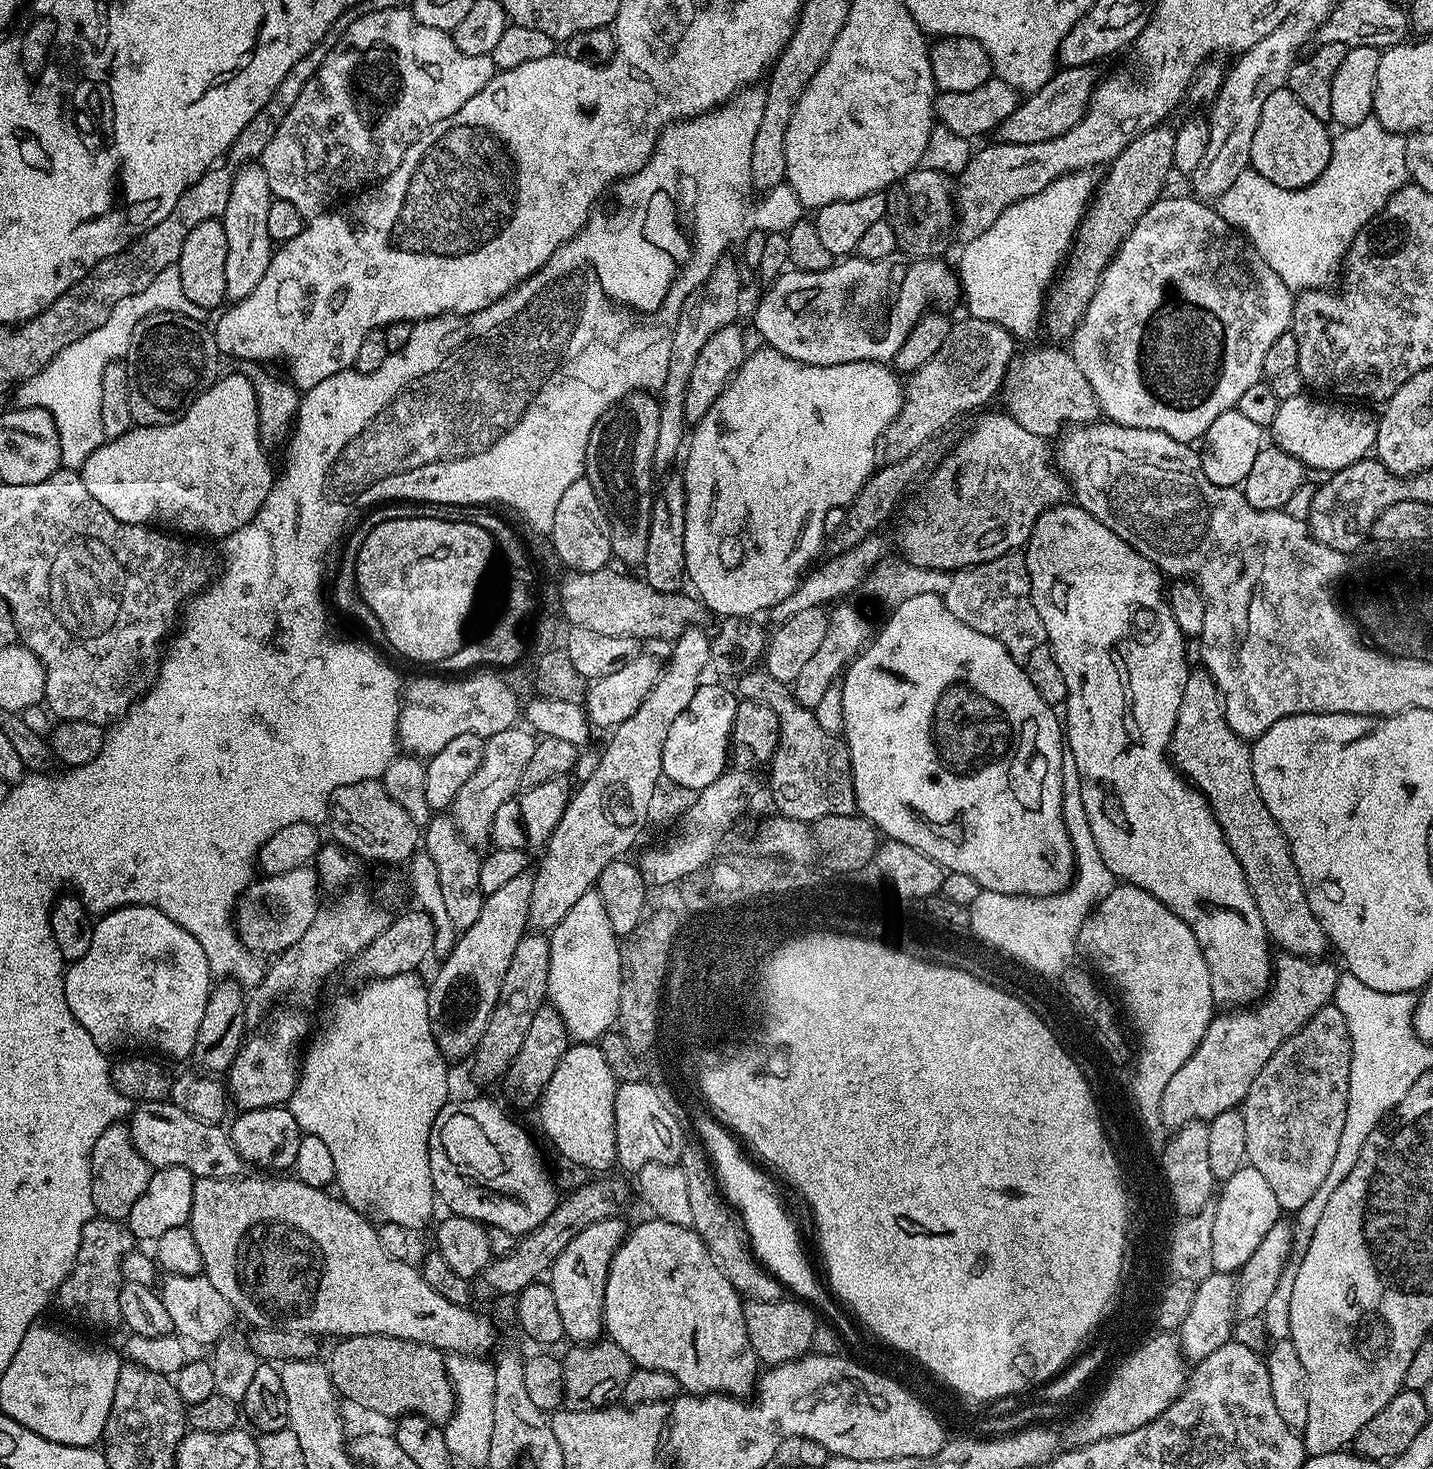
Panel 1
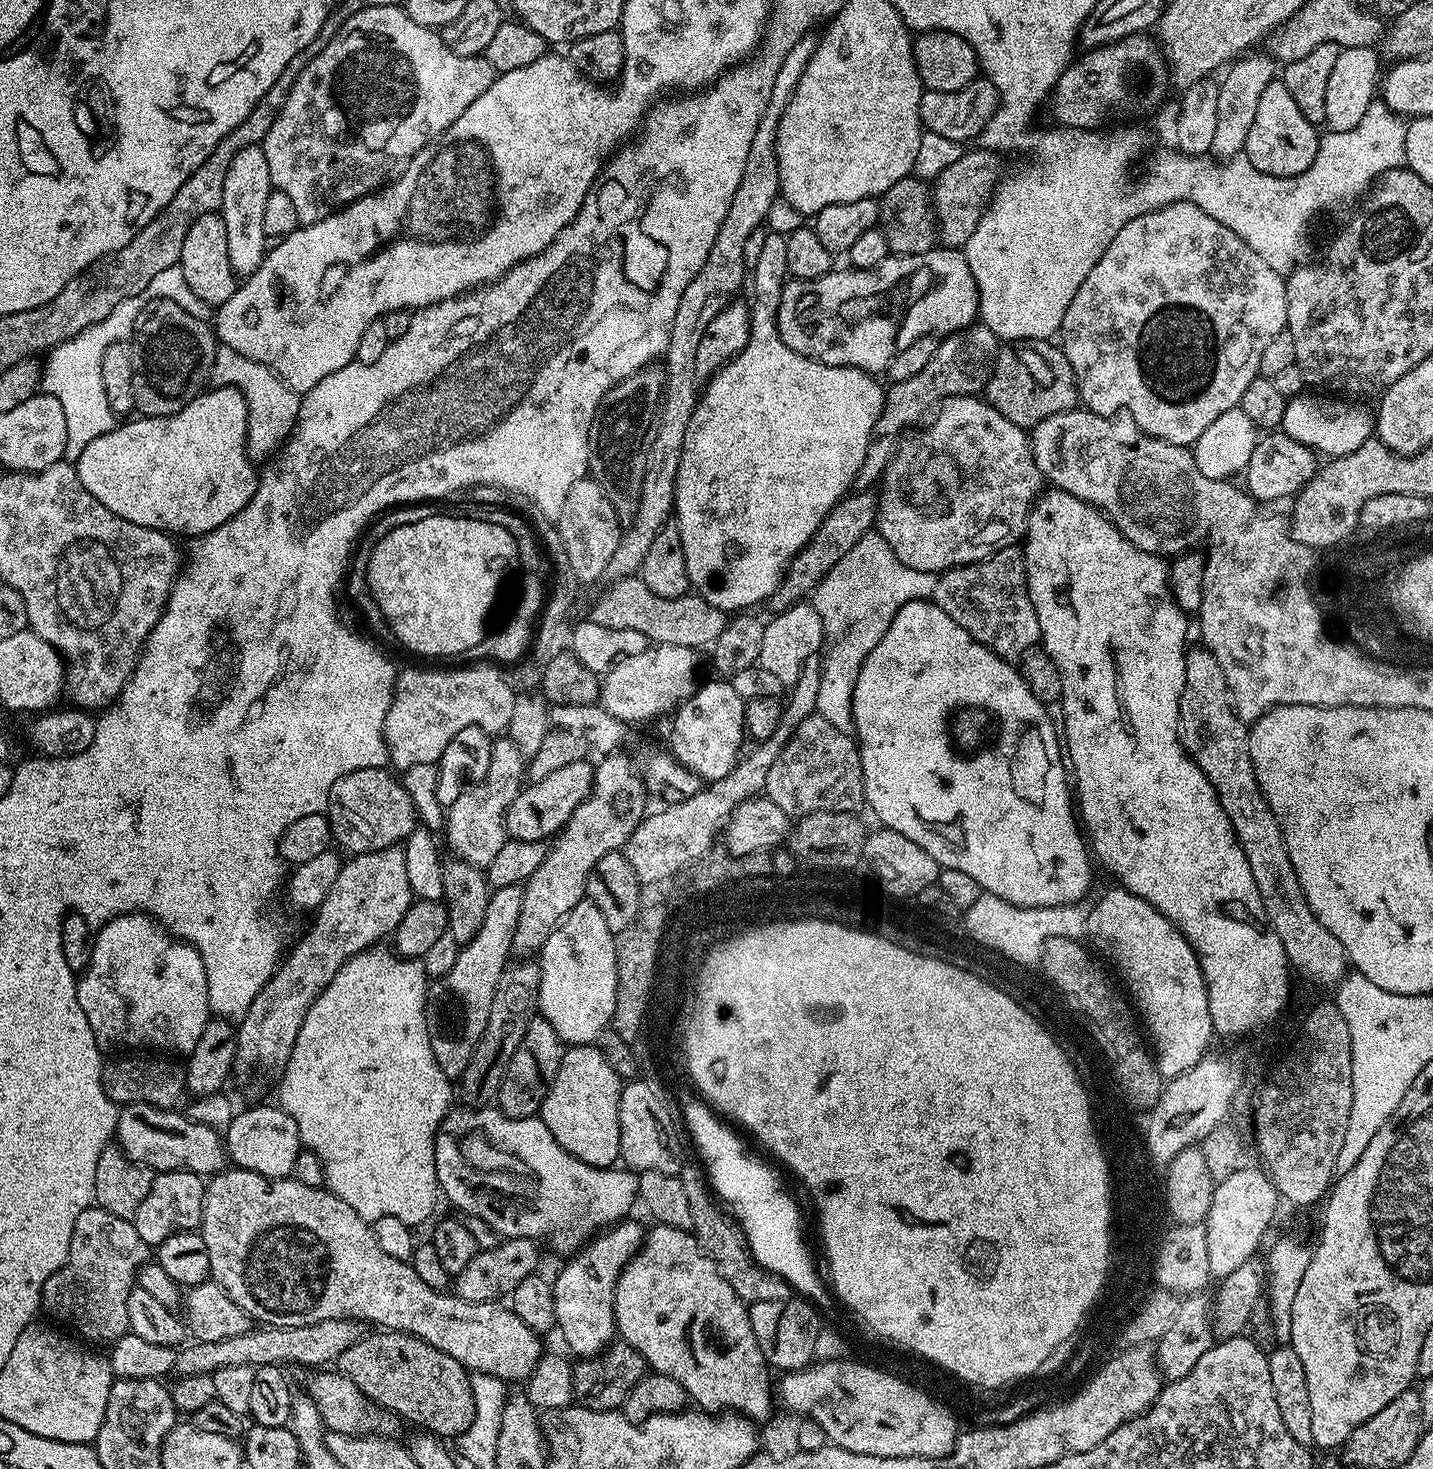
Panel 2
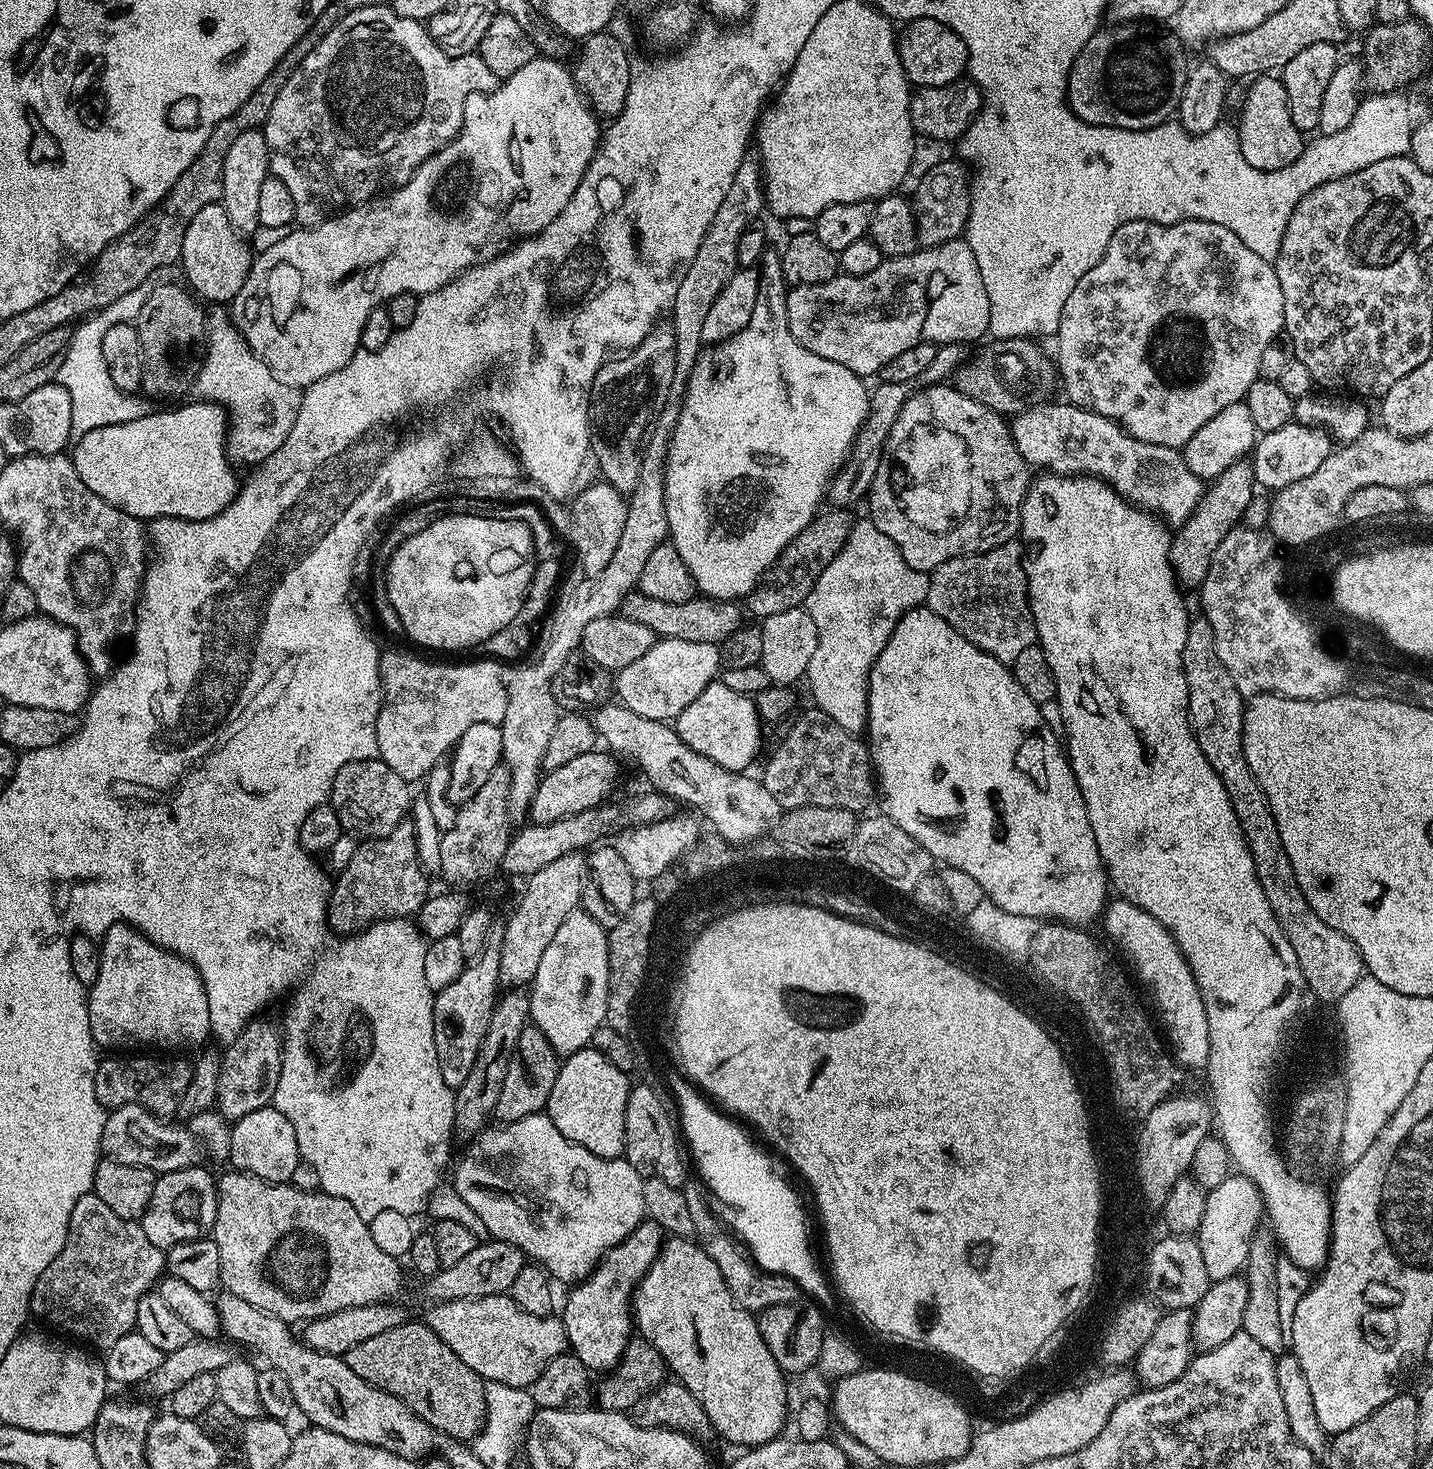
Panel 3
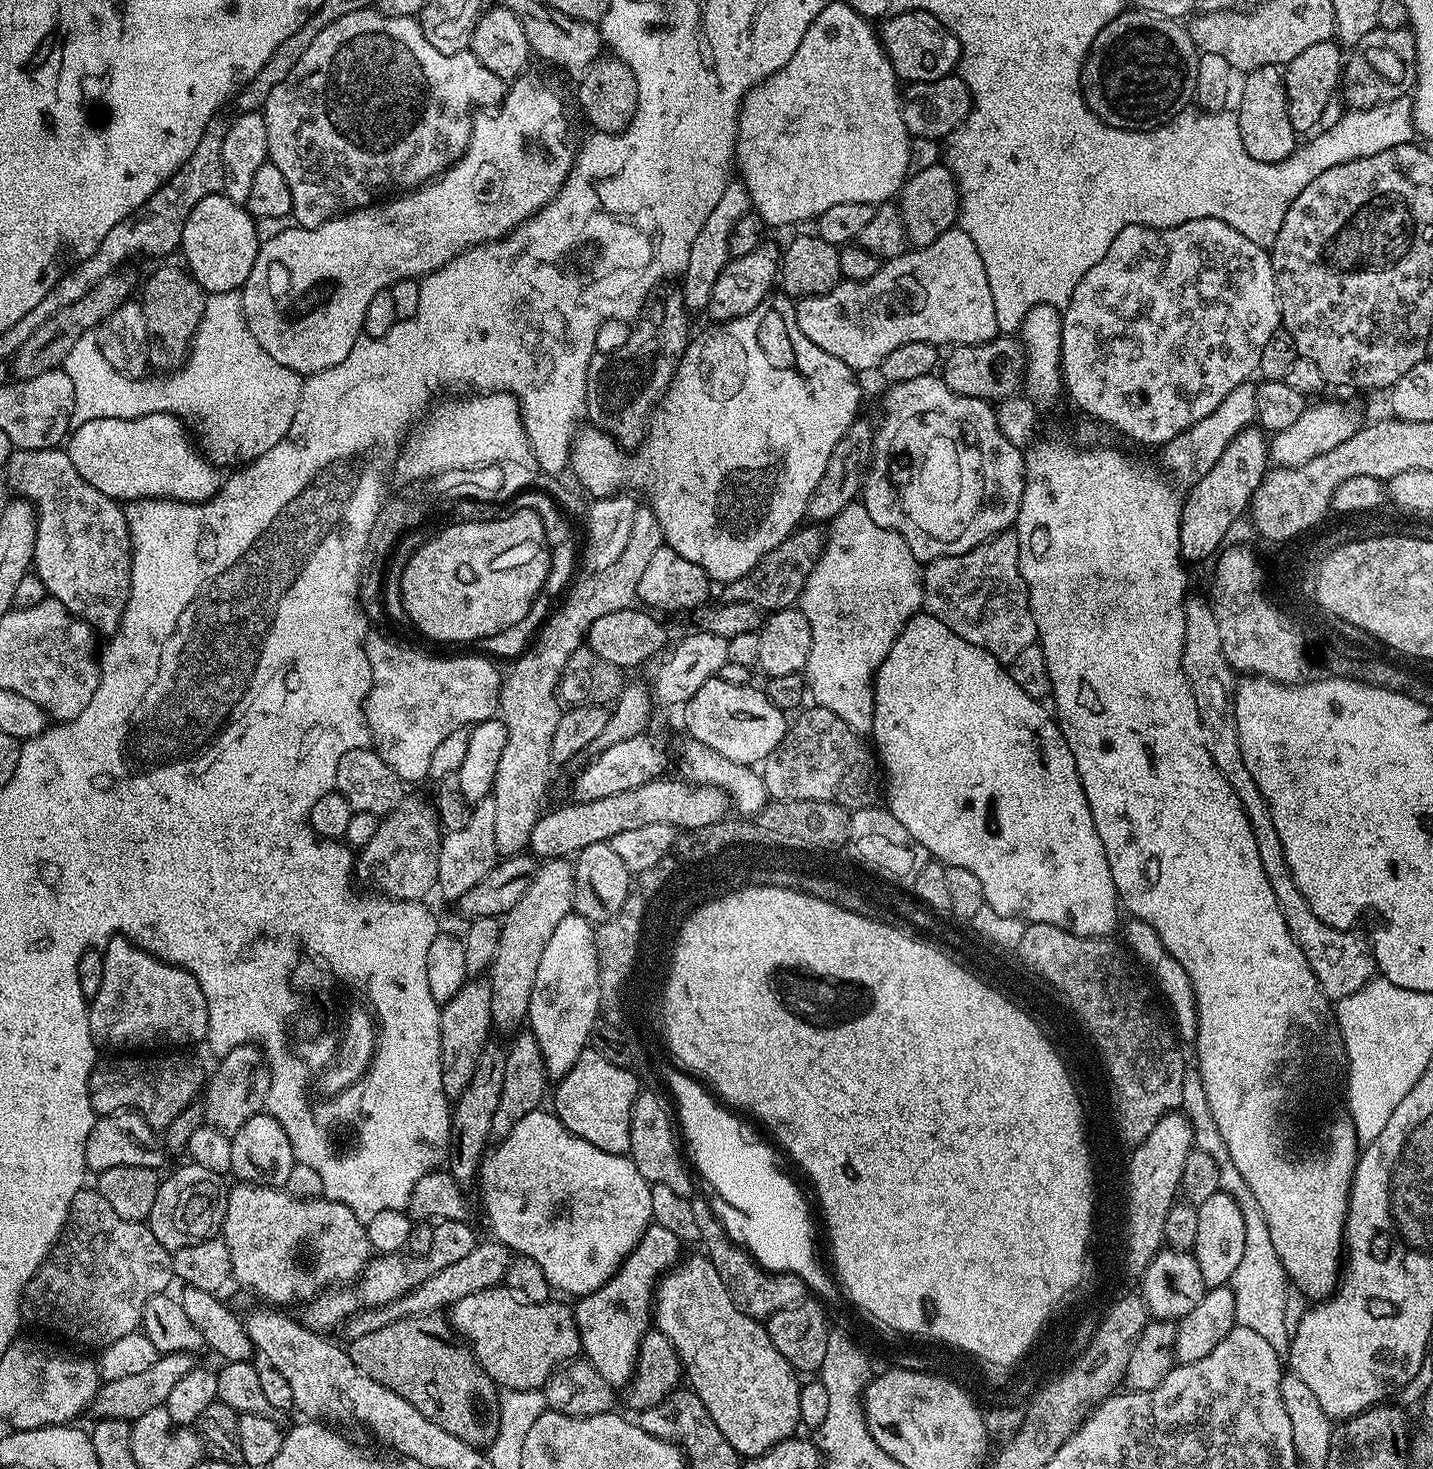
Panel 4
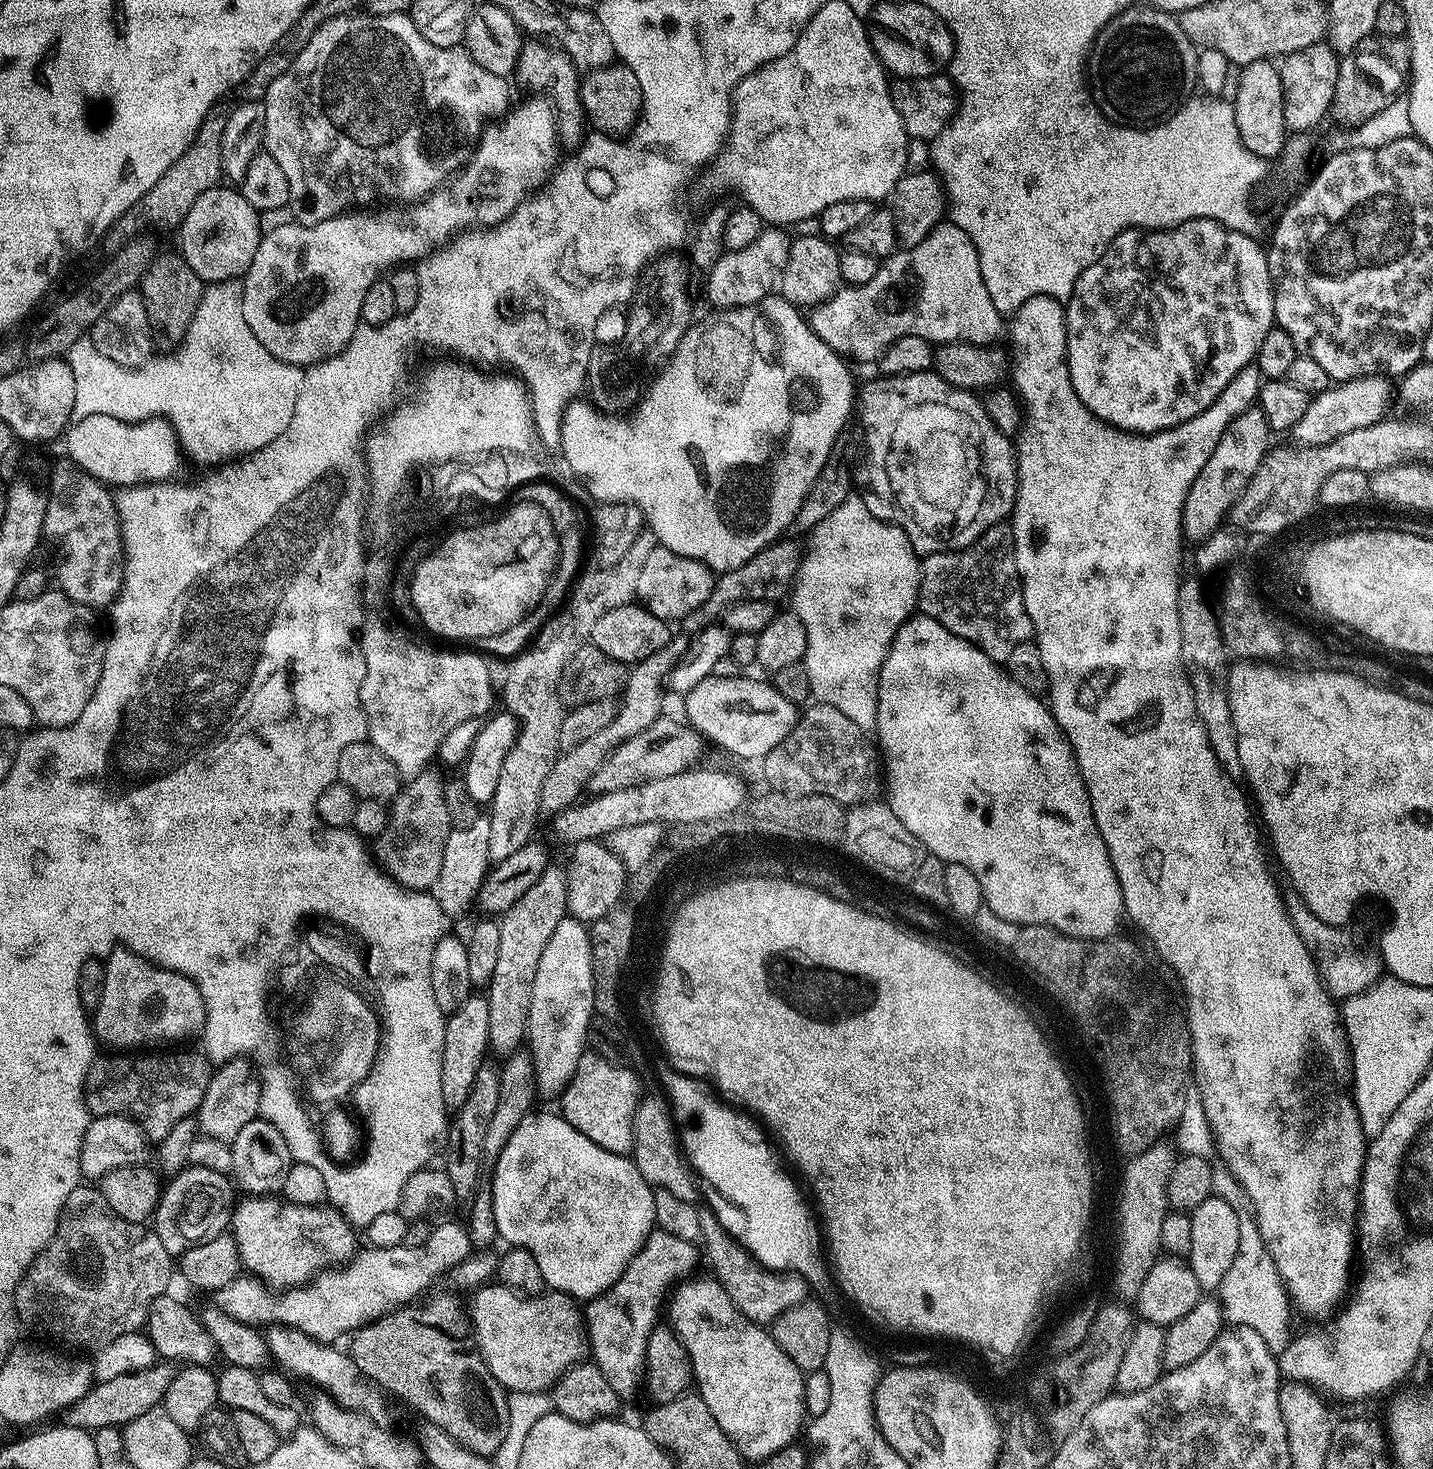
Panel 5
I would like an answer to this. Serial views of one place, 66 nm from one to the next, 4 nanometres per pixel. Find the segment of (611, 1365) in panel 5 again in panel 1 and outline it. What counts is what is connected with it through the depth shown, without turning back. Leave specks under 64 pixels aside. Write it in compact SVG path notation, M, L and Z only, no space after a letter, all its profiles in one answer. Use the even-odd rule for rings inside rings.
M613 1218L587 1224L558 1254L550 1269L550 1283L562 1317L562 1330L565 1337L577 1345L599 1341L604 1332L604 1290L610 1262L630 1231L629 1225L622 1221Z

